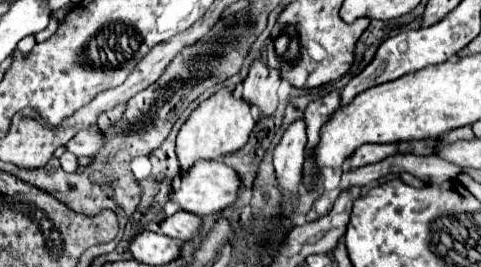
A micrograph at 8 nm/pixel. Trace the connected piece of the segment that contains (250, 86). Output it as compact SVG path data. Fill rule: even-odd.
M259 59L251 65L247 79L243 81L243 101L257 107L261 117L273 117L277 109L277 89L279 89L279 75L277 71L269 71L265 61Z

